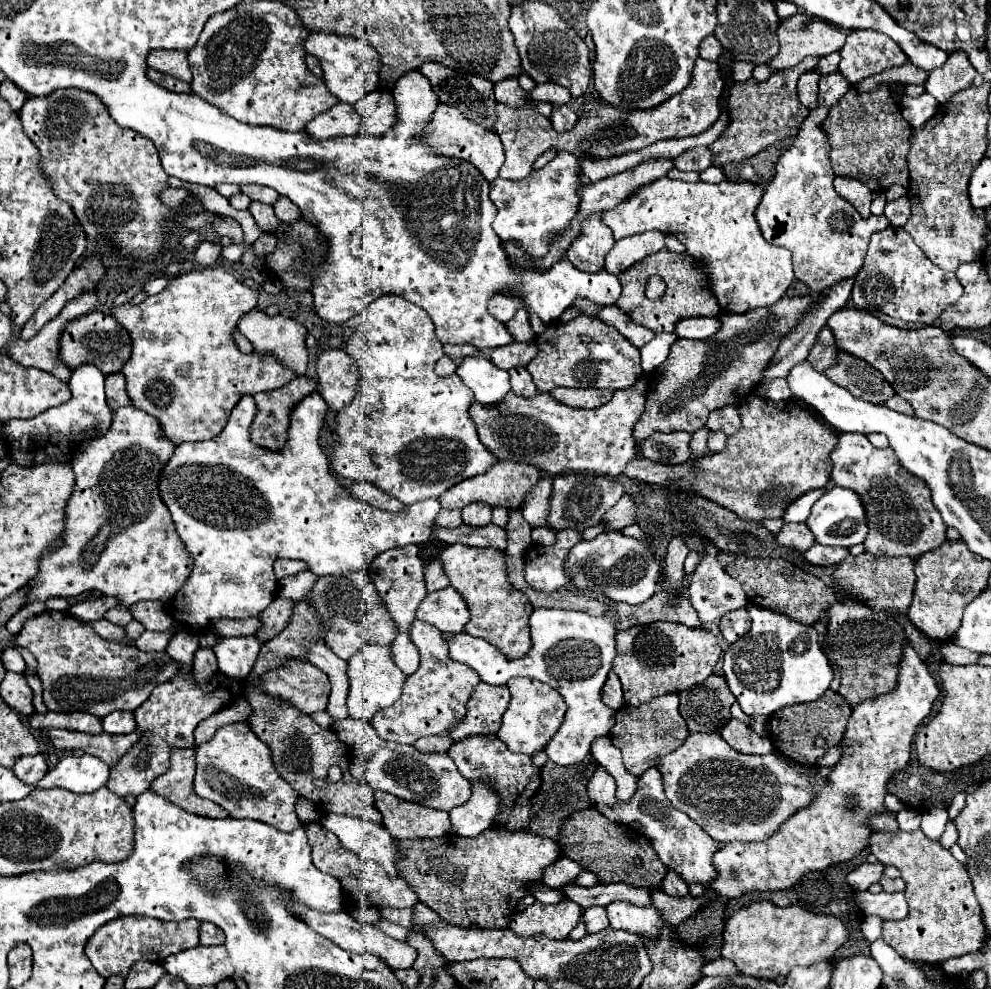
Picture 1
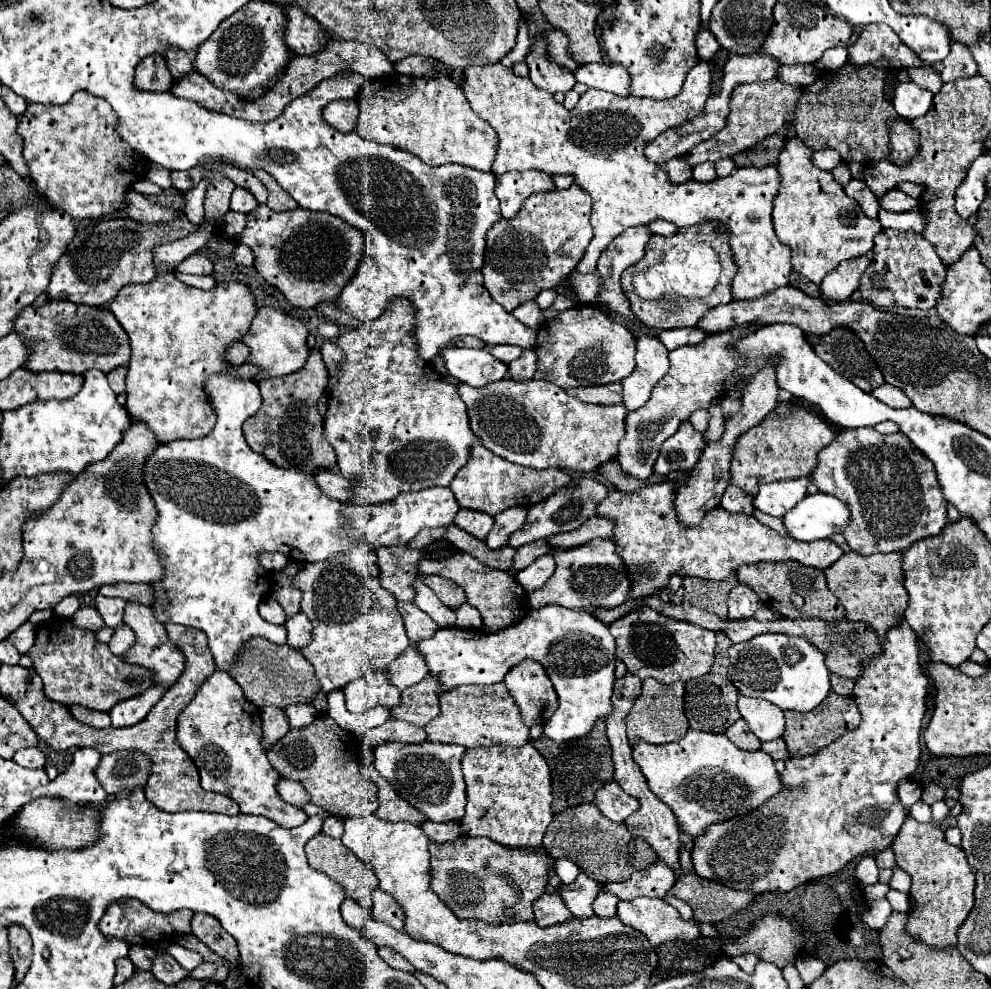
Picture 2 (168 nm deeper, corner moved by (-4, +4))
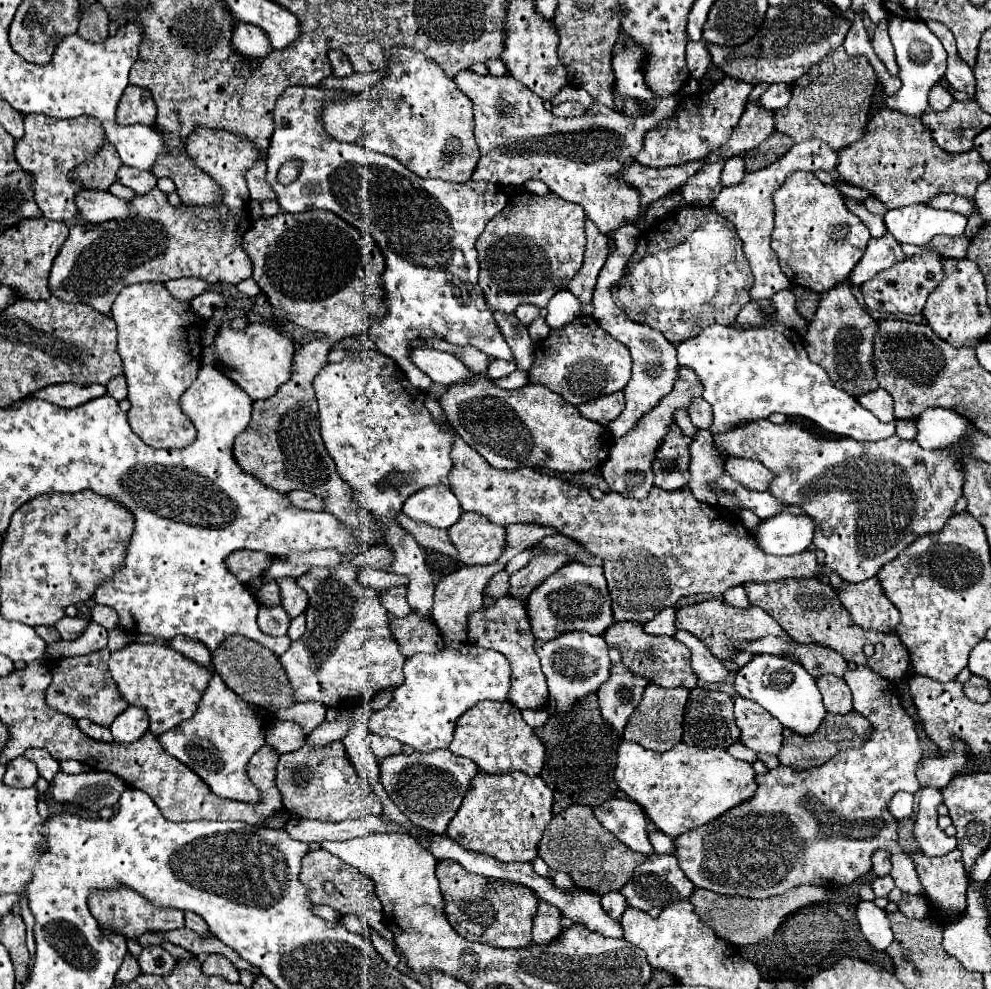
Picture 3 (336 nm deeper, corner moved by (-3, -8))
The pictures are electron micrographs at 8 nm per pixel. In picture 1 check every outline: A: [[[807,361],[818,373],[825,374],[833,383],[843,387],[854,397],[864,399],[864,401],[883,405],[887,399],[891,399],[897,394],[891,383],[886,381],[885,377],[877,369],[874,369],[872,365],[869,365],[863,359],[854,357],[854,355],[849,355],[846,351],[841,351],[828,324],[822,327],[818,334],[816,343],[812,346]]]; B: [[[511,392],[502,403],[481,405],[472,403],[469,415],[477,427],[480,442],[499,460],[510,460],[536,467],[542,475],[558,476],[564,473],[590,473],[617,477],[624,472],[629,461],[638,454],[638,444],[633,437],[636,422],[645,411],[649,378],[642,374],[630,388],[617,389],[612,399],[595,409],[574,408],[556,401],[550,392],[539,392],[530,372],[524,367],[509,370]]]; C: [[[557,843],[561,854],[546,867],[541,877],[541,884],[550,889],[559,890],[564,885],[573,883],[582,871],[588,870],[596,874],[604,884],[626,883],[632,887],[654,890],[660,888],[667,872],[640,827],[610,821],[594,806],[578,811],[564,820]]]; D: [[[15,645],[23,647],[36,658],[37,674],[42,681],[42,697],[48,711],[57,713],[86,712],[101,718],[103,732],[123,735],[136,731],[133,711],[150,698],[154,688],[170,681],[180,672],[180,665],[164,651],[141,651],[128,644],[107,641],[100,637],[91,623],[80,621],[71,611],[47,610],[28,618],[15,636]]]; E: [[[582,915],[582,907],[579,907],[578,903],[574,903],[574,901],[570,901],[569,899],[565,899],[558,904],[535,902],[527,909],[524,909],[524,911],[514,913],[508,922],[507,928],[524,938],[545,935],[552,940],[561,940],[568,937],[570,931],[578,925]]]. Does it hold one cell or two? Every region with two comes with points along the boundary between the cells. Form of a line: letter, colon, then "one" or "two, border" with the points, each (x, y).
A: two, border (840, 349), (837, 352), (837, 362), (830, 366), (825, 373)
B: two, border (511, 391), (513, 394), (524, 397), (534, 396), (538, 391)
C: two, border (561, 854), (569, 856), (584, 869)
D: two, border (132, 712), (114, 710), (101, 718)
E: one

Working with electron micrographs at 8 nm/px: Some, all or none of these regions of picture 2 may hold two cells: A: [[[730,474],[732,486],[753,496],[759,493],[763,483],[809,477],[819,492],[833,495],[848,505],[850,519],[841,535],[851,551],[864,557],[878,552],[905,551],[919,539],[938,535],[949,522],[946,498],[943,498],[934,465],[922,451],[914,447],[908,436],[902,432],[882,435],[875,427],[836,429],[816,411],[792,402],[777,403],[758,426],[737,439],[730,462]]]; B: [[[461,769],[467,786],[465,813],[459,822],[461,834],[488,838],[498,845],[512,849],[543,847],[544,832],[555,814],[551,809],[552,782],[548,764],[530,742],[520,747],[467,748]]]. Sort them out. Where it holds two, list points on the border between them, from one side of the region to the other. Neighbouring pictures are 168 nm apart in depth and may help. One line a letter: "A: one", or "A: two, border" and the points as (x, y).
A: two, border (838, 429), (835, 436), (817, 453), (815, 467), (809, 476)
B: one

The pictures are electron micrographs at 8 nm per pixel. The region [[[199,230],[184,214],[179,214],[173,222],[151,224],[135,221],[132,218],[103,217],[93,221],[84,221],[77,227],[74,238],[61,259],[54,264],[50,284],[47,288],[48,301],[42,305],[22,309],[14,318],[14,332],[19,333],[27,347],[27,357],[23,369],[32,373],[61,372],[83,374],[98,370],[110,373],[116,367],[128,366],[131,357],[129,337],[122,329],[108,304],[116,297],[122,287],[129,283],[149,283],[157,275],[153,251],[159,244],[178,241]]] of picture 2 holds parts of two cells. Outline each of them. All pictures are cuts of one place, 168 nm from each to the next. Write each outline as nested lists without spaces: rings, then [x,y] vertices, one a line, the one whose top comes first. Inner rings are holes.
[[[179,214],[173,222],[151,224],[132,218],[103,217],[84,221],[77,227],[74,238],[61,259],[54,264],[51,272],[47,296],[50,300],[66,299],[71,303],[108,306],[122,287],[129,283],[149,283],[157,275],[153,251],[159,244],[178,241],[199,230],[184,214]]]
[[[64,298],[47,300],[38,307],[28,305],[14,318],[14,332],[20,334],[27,347],[23,369],[32,373],[83,374],[98,370],[108,374],[116,367],[128,366],[131,357],[129,337],[108,306],[94,308]]]

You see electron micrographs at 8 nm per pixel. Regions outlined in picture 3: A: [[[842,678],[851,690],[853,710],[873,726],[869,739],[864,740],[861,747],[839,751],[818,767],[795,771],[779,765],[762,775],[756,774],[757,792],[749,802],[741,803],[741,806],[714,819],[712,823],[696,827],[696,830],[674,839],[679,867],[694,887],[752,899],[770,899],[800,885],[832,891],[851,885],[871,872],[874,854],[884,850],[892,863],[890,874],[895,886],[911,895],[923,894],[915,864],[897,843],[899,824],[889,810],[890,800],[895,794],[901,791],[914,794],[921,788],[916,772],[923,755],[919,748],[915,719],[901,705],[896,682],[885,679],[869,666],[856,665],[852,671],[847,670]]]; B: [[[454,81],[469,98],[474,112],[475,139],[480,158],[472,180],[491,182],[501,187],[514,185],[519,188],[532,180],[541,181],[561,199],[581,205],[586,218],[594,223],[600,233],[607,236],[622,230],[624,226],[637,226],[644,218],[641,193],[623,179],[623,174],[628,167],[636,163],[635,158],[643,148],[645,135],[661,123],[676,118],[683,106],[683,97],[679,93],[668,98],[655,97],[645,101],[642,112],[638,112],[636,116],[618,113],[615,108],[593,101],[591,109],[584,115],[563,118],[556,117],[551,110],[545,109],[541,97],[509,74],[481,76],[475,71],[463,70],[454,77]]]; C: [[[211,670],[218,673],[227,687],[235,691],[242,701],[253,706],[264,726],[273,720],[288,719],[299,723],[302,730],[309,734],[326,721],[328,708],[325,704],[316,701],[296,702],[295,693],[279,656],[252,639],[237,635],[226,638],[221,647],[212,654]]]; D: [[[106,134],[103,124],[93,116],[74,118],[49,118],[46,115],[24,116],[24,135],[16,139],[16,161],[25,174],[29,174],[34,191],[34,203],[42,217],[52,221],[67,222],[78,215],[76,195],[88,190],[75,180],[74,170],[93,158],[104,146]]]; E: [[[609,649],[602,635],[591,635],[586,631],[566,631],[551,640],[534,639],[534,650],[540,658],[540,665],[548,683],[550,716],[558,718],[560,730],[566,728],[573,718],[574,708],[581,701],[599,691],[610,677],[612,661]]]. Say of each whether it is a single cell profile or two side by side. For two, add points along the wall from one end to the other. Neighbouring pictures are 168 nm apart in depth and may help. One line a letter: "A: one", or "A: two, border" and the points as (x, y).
A: one
B: one
C: two, border (296, 702), (274, 712), (260, 706), (253, 706)
D: one
E: one

